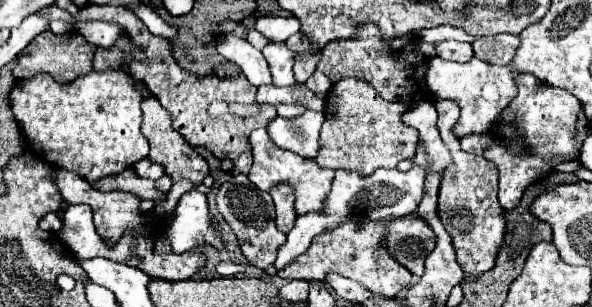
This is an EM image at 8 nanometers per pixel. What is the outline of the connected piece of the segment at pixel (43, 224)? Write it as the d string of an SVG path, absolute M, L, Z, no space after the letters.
M50 212L40 220L39 226L42 230L58 232L62 227L62 222L56 213Z

